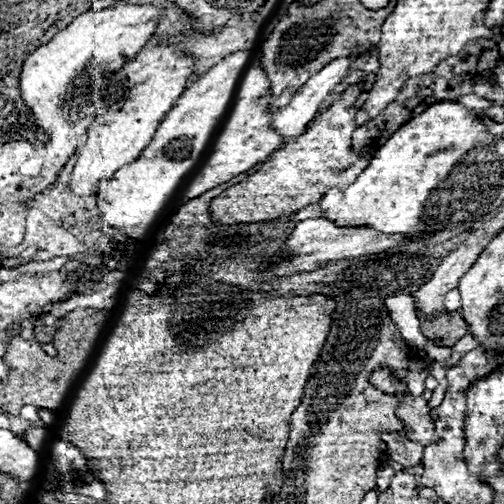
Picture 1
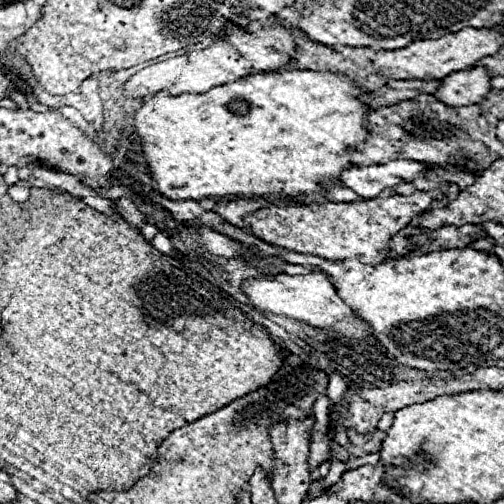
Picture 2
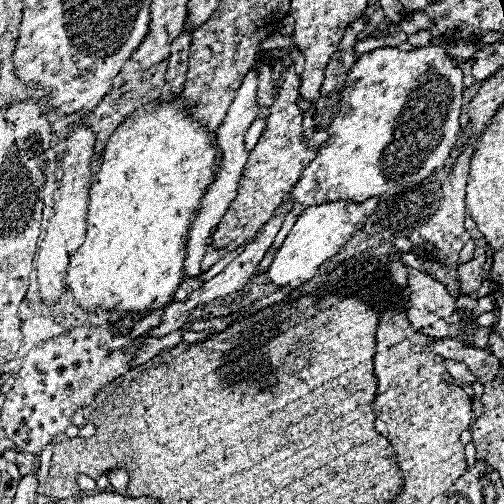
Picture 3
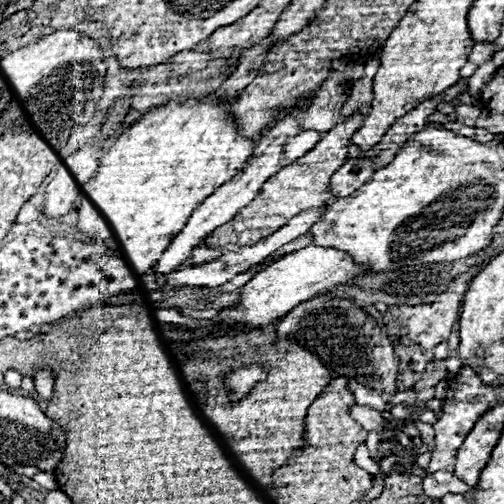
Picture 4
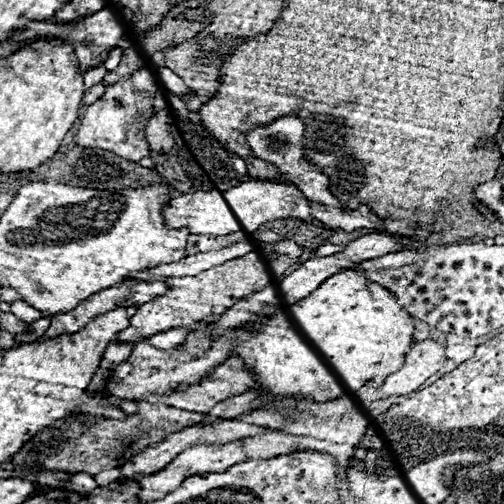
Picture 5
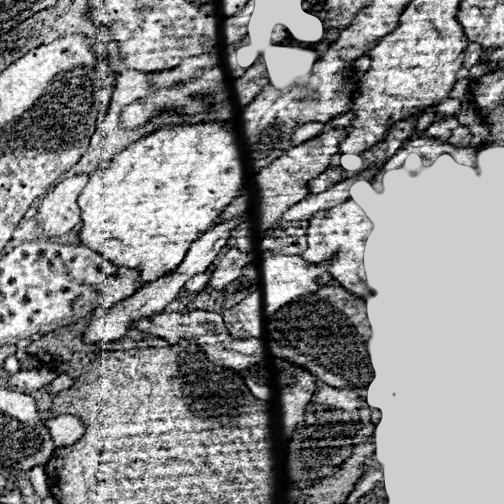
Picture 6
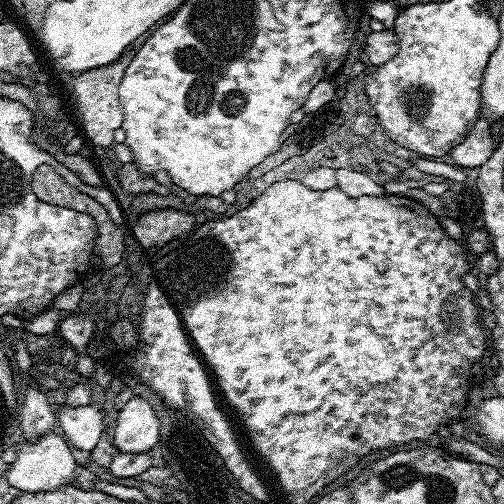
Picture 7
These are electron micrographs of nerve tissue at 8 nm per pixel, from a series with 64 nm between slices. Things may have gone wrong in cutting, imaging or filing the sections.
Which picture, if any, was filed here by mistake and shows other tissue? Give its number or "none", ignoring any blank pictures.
7

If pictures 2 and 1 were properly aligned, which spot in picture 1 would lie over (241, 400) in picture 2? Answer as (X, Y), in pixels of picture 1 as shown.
(317, 372)

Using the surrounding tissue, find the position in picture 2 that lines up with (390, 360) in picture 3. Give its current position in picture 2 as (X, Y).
(225, 425)

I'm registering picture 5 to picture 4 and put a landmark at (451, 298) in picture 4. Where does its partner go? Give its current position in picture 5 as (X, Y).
(74, 149)

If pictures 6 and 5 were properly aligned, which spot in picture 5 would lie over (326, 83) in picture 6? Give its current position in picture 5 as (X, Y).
(130, 384)

